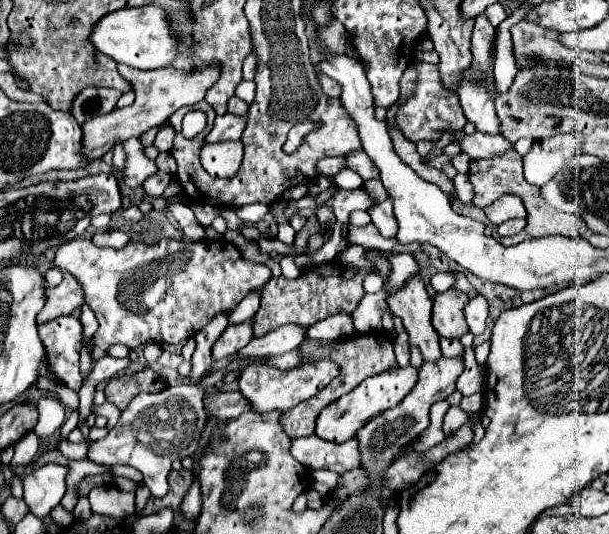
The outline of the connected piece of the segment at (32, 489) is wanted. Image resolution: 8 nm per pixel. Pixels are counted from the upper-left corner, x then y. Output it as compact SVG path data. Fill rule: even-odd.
M44 464L36 470L32 470L30 476L22 480L24 484L24 502L28 504L30 512L38 518L44 518L50 514L50 510L60 504L66 484L64 478L70 472L64 464Z

